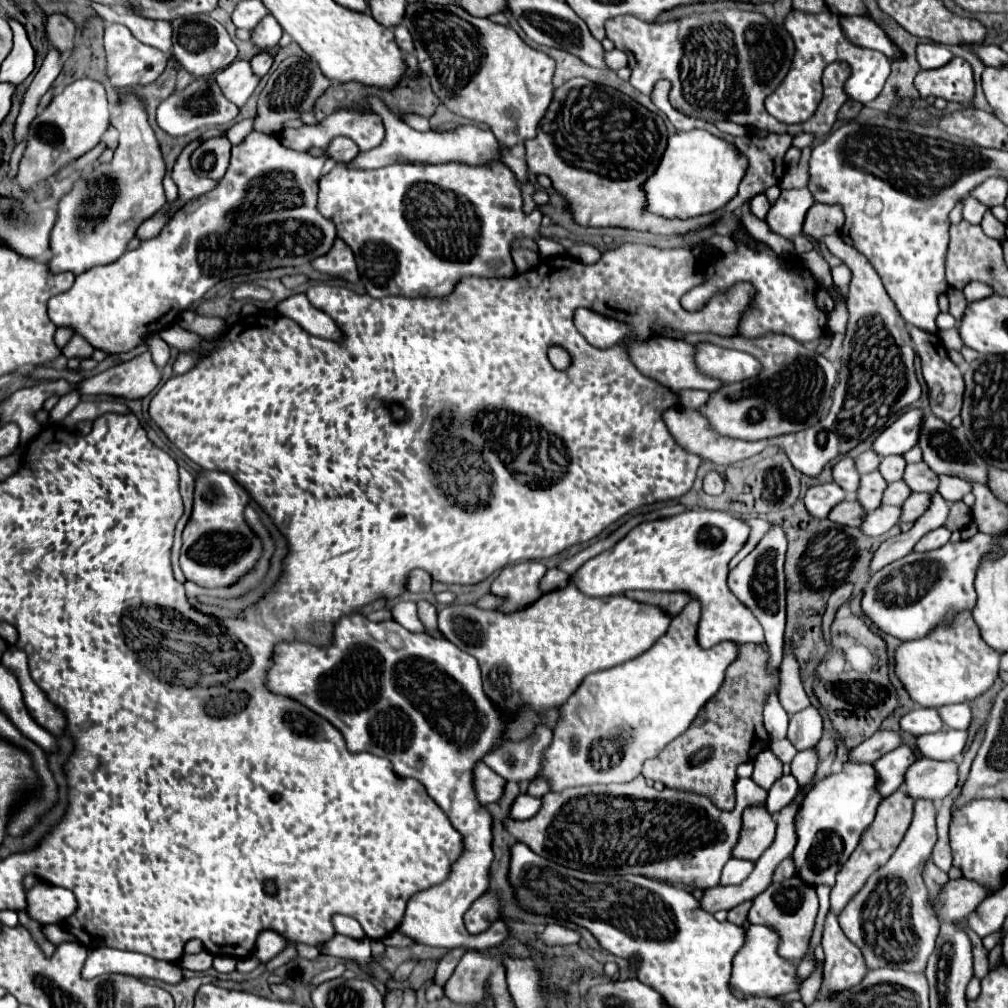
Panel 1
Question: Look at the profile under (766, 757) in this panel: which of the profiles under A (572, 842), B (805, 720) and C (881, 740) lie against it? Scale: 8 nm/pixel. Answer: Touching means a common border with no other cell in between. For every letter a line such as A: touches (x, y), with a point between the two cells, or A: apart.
A: touches (758, 784)
B: apart
C: apart

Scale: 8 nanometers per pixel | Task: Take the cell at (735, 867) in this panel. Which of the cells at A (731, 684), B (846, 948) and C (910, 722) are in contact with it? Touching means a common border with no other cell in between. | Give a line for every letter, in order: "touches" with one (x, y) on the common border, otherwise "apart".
A: apart
B: apart
C: apart

